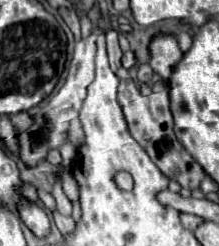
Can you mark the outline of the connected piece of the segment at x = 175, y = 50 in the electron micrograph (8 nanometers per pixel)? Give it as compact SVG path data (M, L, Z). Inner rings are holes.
M157 35L151 41L151 61L149 65L153 67L153 71L165 81L169 83L171 71L177 65L177 61L181 61L183 53L177 45L177 39L173 35Z

